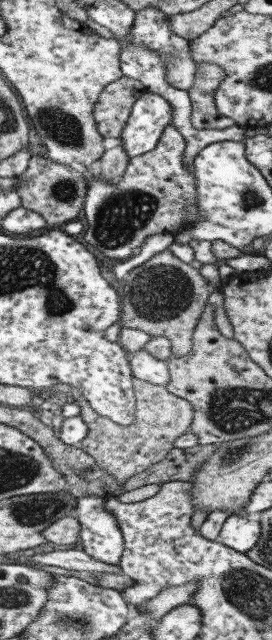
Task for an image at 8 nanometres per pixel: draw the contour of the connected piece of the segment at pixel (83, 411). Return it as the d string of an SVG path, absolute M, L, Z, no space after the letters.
M131 378L134 390L133 420L127 426L117 426L110 418L97 414L77 388L71 386L72 401L79 405L78 417L86 424L86 435L78 447L83 449L95 464L115 478L118 489L113 496L127 490L135 475L159 462L174 446L174 440L188 432L193 409L186 400L167 392L164 386L157 386L137 378Z

